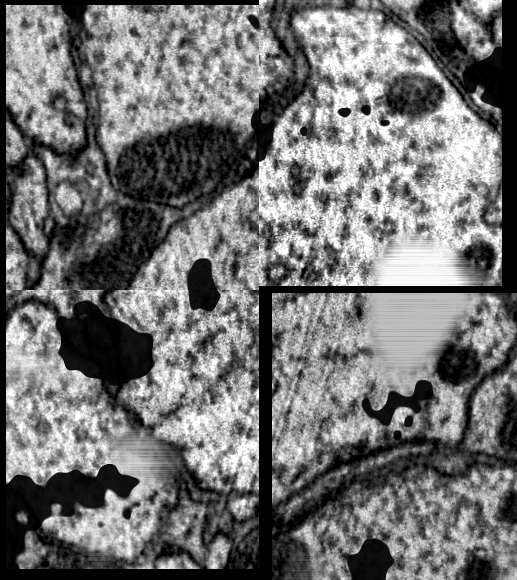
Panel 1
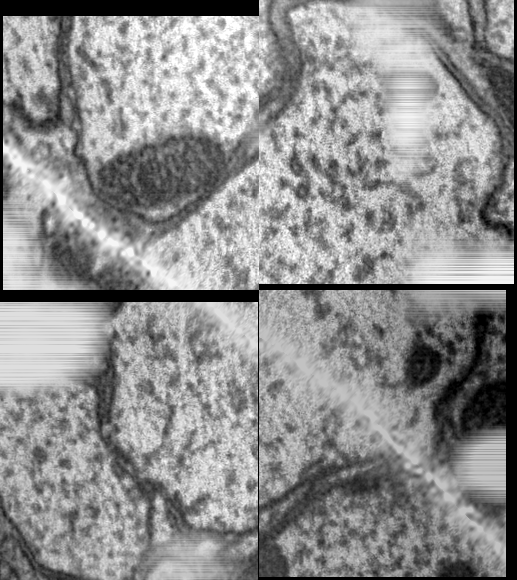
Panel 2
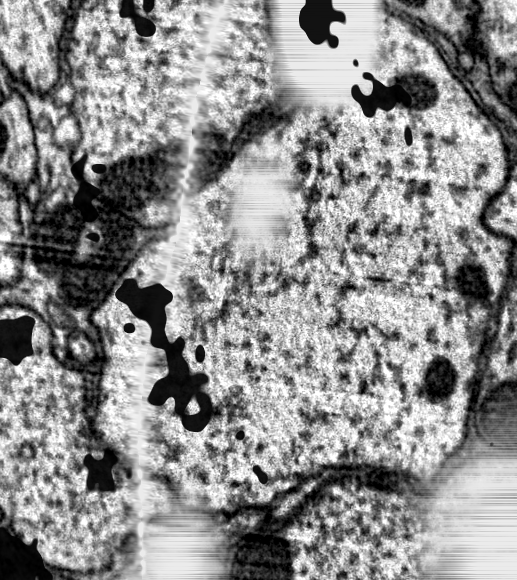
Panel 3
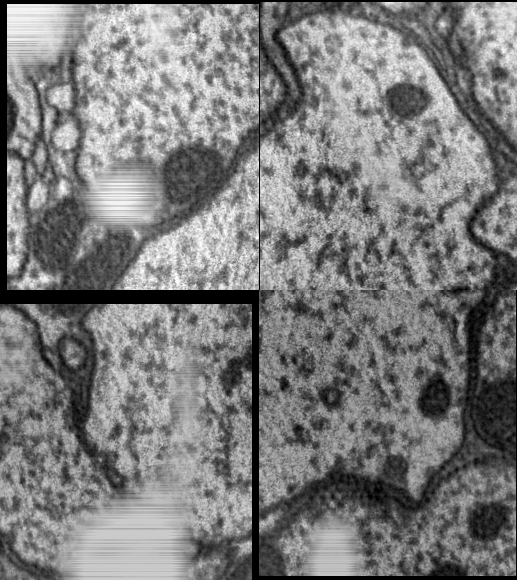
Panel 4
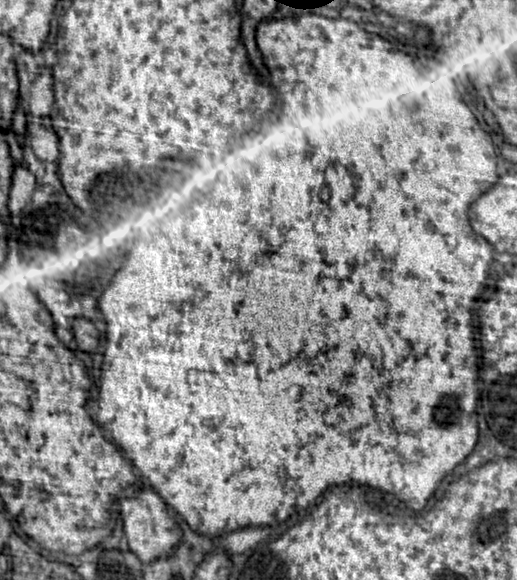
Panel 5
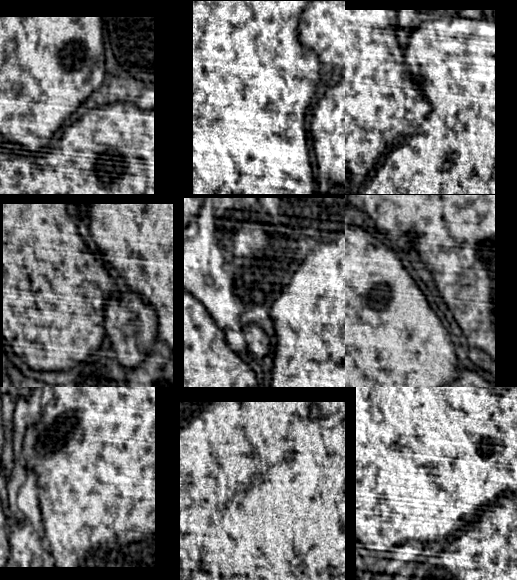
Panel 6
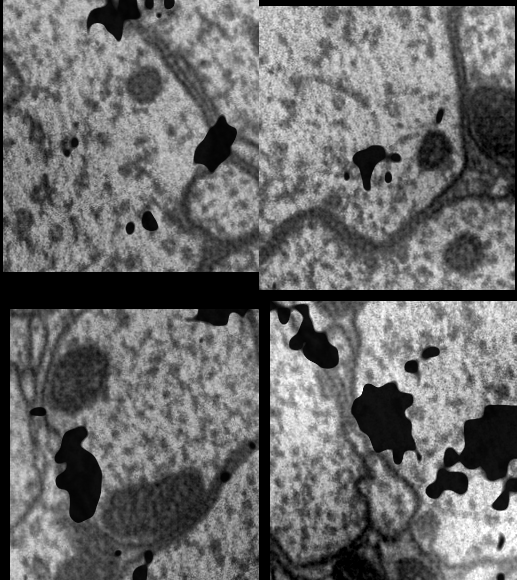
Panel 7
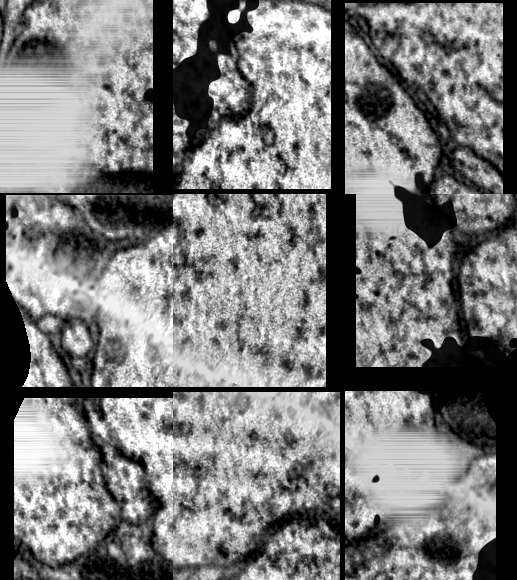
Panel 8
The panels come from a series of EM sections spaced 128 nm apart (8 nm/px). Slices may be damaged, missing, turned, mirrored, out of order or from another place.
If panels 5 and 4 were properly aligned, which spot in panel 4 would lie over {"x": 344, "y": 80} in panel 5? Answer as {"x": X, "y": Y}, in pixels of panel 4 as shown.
{"x": 354, "y": 76}

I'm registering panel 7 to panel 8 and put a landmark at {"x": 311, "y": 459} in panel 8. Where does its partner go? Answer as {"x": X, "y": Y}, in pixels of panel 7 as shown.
{"x": 304, "y": 167}

